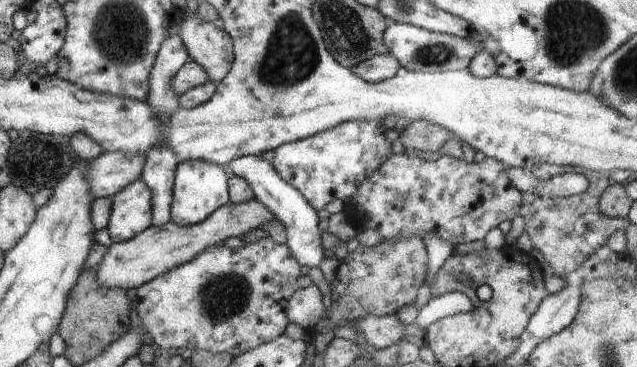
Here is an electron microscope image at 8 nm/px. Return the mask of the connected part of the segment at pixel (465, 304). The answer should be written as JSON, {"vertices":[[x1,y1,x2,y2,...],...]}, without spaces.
{"vertices":[[453,291,443,296,432,296,431,300,421,310,418,310,415,323,424,332,427,332,427,328,440,318,451,315,467,315,472,312,473,308,473,303,465,293]]}

